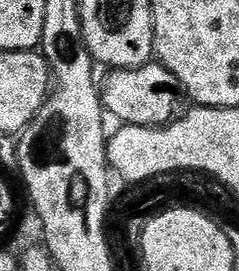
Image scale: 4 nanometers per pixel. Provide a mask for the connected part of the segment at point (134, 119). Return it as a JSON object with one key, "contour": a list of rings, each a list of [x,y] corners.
{"contour":[[[149,62],[137,68],[113,68],[107,75],[99,85],[100,103],[109,117],[120,119],[121,125],[161,128],[181,115],[182,89],[178,78],[159,62]]]}

